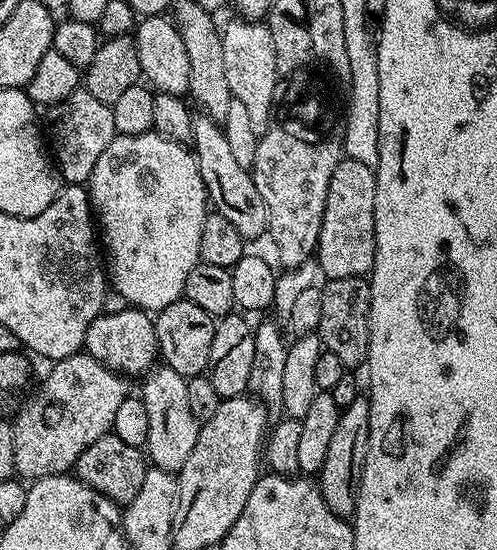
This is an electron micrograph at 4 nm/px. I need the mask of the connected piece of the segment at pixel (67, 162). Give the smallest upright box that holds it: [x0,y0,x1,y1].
[42,87,118,186]

